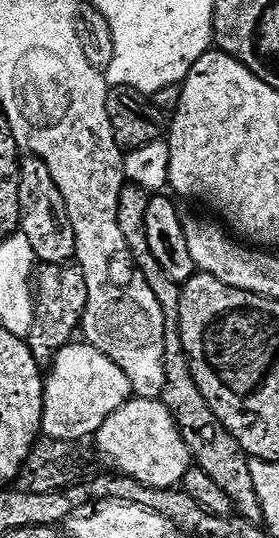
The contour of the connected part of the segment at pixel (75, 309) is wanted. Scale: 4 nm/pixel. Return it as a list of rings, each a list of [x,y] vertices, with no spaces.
[[[74,264],[41,265],[34,276],[34,292],[36,300],[35,322],[32,325],[32,334],[34,339],[36,338],[34,346],[42,356],[44,354],[48,358],[61,348],[71,345],[79,333],[89,293],[83,272]]]

